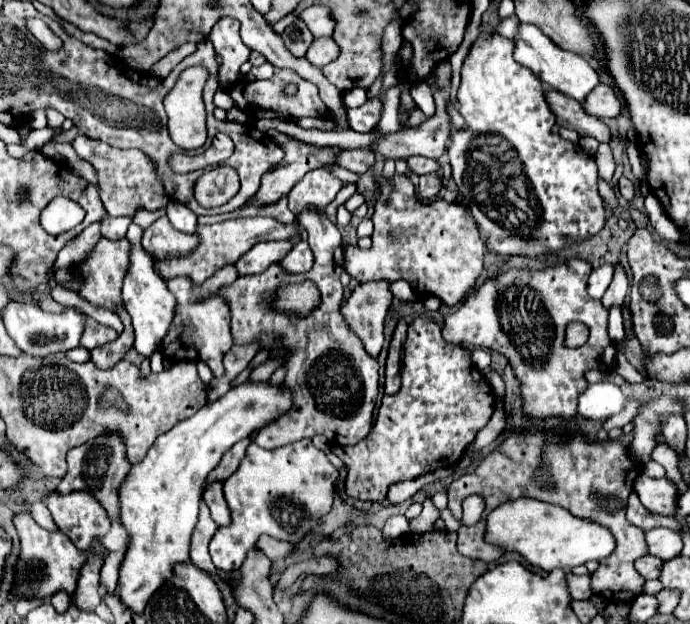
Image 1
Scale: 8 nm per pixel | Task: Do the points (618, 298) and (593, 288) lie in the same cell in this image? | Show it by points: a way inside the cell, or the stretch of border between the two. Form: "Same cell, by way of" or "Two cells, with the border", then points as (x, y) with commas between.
Two cells, with the border (602, 300), (602, 297), (604, 296), (606, 289), (608, 289), (610, 283), (612, 282), (615, 266)

